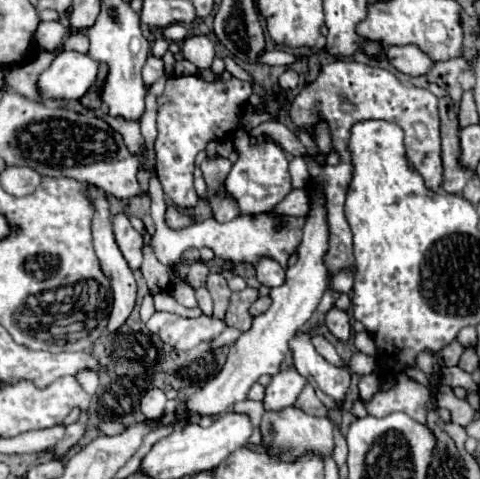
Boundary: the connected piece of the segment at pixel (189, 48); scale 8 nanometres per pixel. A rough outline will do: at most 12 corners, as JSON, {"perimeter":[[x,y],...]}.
{"perimeter":[[206,36],[184,42],[182,54],[198,70],[214,60],[214,44]]}

